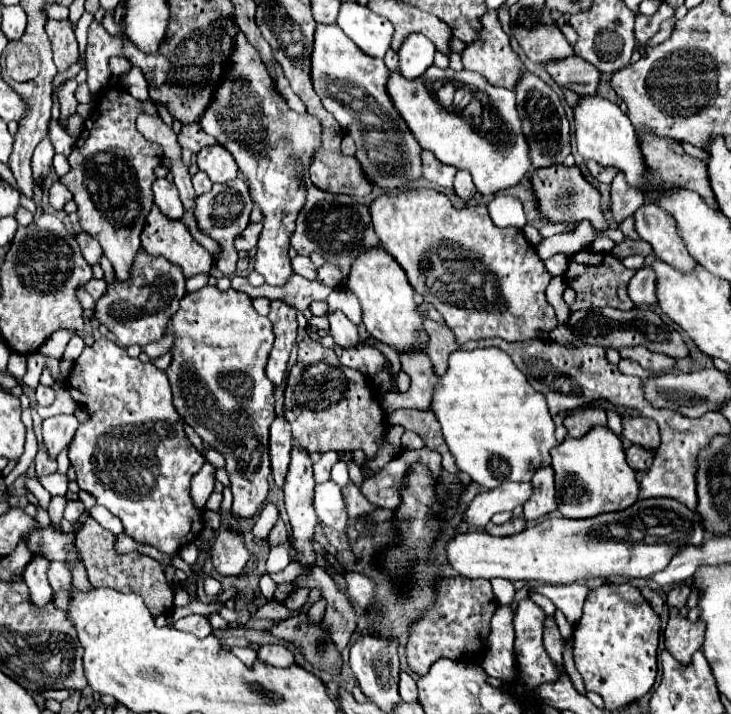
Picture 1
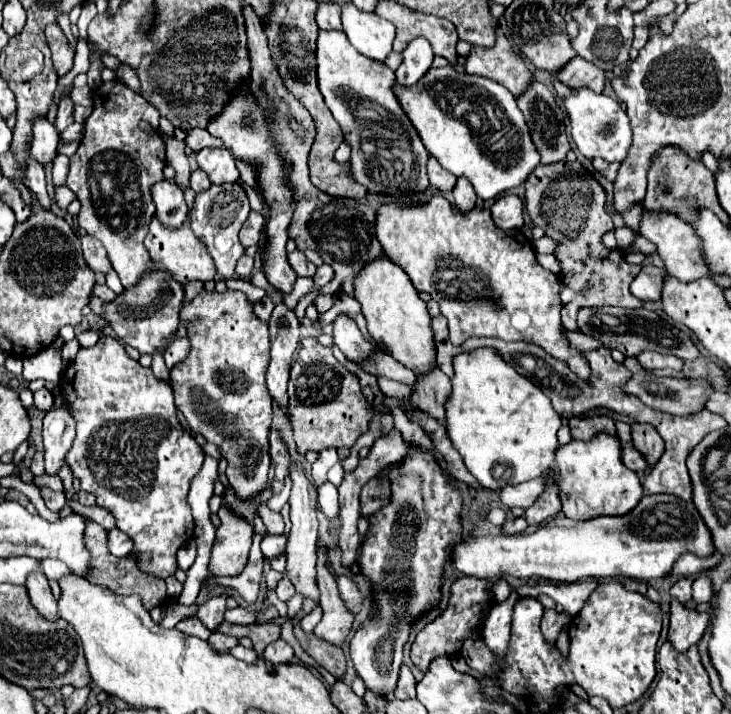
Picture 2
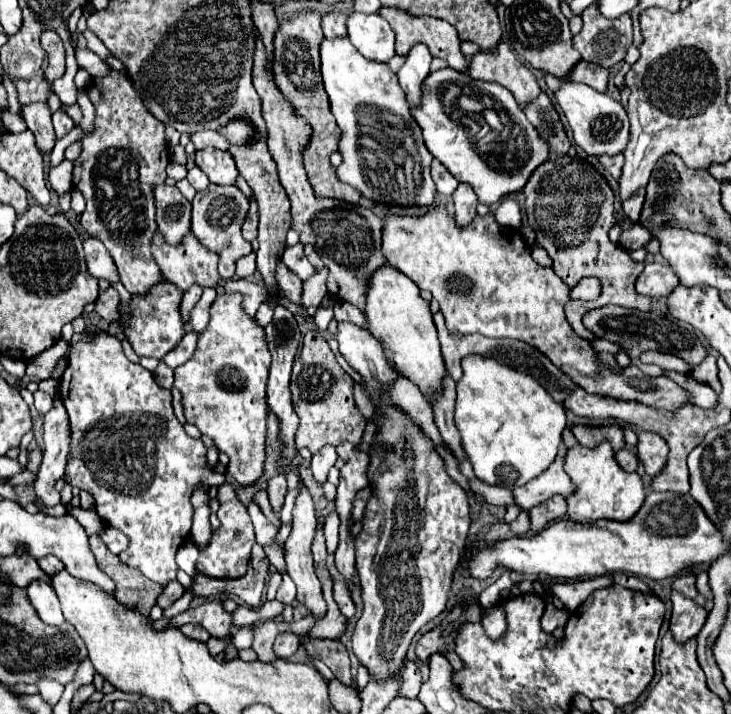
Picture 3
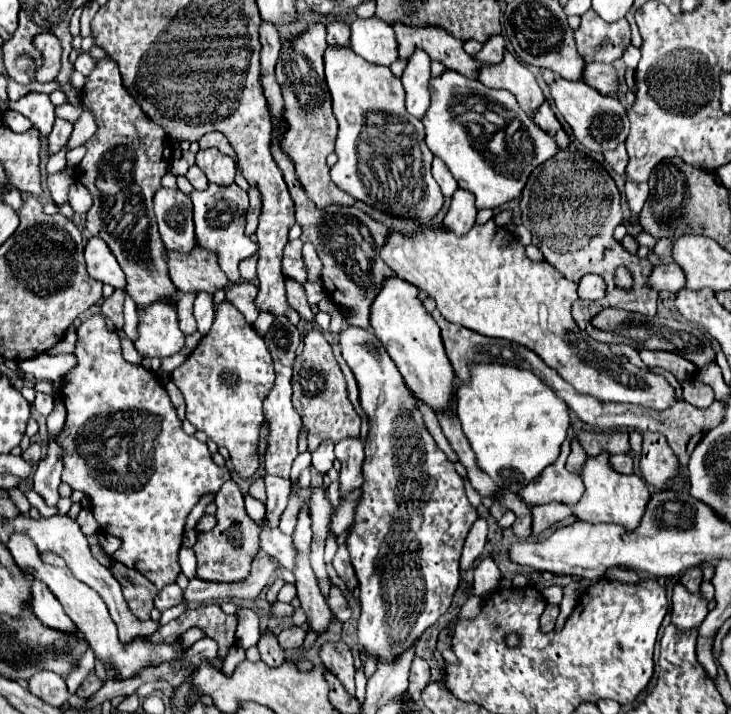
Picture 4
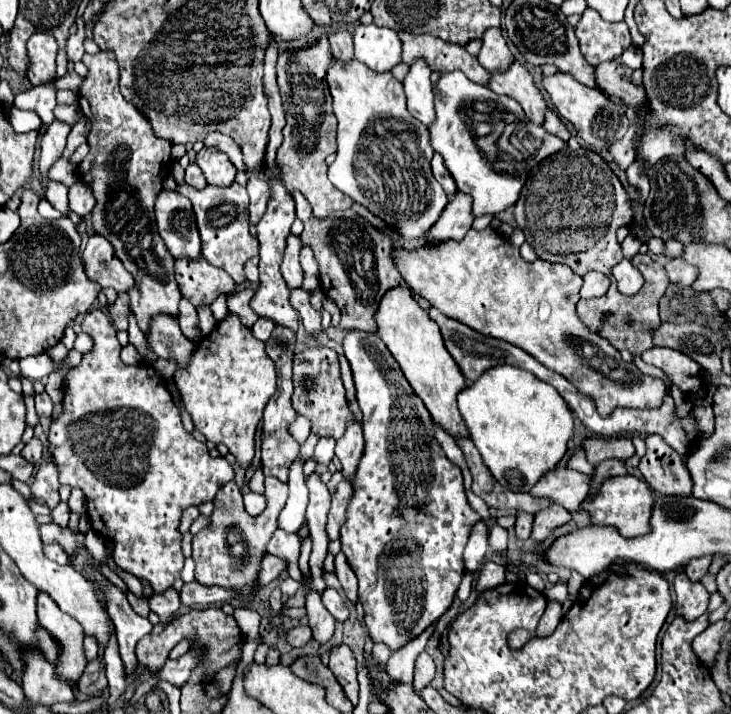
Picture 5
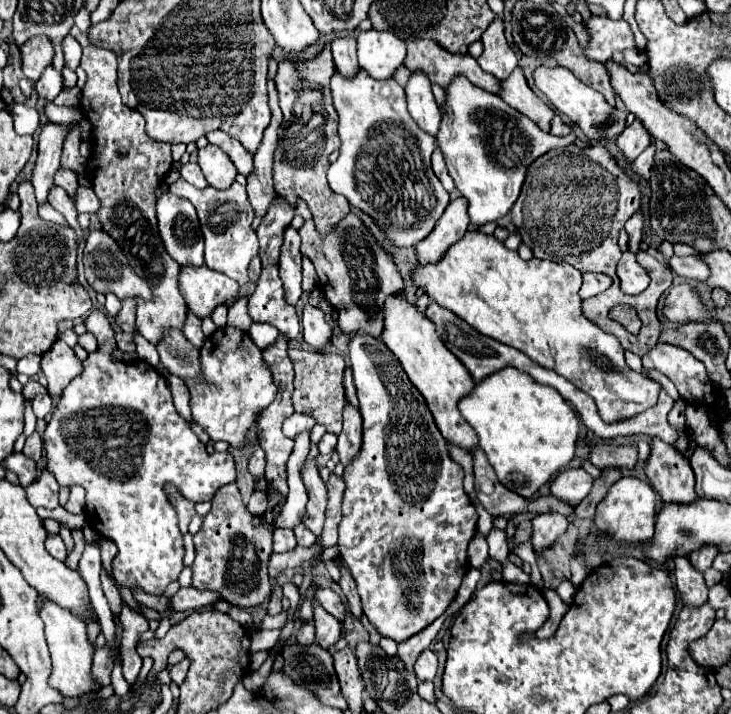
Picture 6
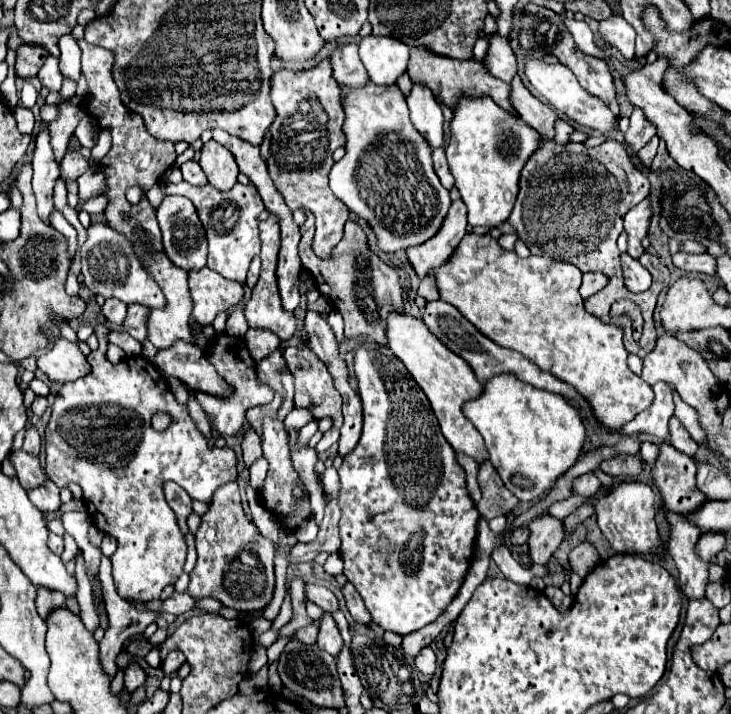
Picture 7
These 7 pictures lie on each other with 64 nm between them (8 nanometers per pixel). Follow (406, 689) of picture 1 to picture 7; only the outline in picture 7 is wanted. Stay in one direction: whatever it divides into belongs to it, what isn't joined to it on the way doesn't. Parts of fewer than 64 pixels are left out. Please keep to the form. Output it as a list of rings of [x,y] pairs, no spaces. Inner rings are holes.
[[[422,648],[422,652],[414,660],[414,666],[416,666],[418,672],[422,672],[426,676],[432,676],[434,670],[436,670],[436,656],[434,656],[432,648]]]

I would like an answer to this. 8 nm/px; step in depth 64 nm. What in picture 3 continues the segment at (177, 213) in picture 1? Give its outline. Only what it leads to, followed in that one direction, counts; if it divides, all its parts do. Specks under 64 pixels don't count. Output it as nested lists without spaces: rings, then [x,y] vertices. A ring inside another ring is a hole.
[[[160,184],[154,188],[156,198],[156,222],[158,230],[170,240],[170,244],[178,244],[186,232],[190,232],[190,202],[180,194],[176,186]]]

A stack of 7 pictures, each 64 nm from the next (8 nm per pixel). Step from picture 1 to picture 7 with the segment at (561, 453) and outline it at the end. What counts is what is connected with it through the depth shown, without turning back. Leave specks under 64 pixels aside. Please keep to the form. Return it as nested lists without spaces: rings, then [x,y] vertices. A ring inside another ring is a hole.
[[[620,482],[608,496],[596,502],[596,522],[604,534],[604,538],[618,552],[650,552],[658,550],[660,534],[656,526],[656,494],[648,484],[642,482]],[[628,544],[634,544],[634,550],[628,550]]]

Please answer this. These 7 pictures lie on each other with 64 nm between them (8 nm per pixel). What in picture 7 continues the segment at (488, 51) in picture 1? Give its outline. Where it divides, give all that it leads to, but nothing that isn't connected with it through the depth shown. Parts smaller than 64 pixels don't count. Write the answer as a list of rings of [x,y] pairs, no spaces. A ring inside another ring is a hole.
[[[518,74],[510,82],[510,104],[518,112],[518,116],[522,120],[528,120],[528,124],[542,136],[550,140],[554,138],[554,120],[558,118],[558,114],[550,106],[542,104],[536,96],[532,96]]]

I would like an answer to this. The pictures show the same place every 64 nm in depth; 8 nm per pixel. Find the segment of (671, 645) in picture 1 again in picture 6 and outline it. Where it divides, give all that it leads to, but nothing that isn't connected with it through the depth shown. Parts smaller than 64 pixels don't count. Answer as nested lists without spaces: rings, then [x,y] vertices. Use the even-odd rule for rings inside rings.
[[[688,558],[676,560],[676,590],[680,592],[682,604],[690,608],[702,608],[708,602],[708,588],[704,584],[704,576],[696,572]]]

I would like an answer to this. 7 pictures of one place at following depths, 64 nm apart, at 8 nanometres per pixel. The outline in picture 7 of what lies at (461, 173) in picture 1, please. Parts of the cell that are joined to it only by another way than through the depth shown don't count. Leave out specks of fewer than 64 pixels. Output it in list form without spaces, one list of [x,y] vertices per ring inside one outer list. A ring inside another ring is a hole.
[[[454,200],[440,230],[424,244],[418,244],[418,246],[406,250],[408,260],[412,262],[412,266],[420,278],[424,278],[428,274],[428,270],[442,266],[450,258],[454,248],[464,238],[466,226],[468,226],[466,204],[462,204],[462,200]]]

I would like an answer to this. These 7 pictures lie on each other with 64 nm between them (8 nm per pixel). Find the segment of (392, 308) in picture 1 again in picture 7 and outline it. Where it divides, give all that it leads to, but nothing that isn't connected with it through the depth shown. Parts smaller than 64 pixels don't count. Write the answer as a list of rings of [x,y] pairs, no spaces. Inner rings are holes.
[[[402,310],[390,312],[386,336],[388,336],[388,348],[402,360],[402,364],[408,368],[410,376],[414,378],[414,382],[428,396],[432,412],[438,418],[442,434],[450,442],[450,446],[456,452],[464,452],[464,454],[476,458],[478,462],[484,460],[484,458],[488,458],[488,452],[486,452],[482,436],[472,426],[472,422],[468,418],[464,418],[464,414],[460,410],[466,400],[472,400],[472,398],[480,396],[480,392],[482,392],[482,384],[476,380],[472,368],[460,356],[456,356],[454,352],[450,352],[430,332],[430,328],[424,324],[422,318],[410,316],[410,314],[402,312]]]

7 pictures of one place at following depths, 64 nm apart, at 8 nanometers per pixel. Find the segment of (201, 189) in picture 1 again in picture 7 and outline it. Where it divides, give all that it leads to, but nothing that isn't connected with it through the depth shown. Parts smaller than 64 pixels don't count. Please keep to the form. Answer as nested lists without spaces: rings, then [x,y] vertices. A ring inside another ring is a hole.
[[[190,160],[190,162],[182,164],[180,170],[182,170],[184,180],[190,182],[192,186],[204,186],[204,184],[208,184],[208,180],[206,180],[206,176],[204,176],[204,172],[202,172],[202,168],[200,168],[198,162]]]

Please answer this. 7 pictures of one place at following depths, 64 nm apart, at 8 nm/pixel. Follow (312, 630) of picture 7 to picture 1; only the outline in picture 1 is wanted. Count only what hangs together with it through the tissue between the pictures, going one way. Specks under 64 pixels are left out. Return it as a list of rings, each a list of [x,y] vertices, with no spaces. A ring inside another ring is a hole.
[[[266,644],[258,650],[258,660],[272,666],[290,666],[294,664],[294,654],[284,644]]]

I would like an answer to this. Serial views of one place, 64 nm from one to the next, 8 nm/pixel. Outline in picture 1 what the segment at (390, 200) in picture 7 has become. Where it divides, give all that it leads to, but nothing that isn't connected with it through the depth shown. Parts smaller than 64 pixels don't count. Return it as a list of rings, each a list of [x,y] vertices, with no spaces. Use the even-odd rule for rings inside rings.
[[[318,24],[314,32],[314,50],[312,50],[312,64],[310,64],[310,78],[316,94],[320,96],[324,108],[340,122],[340,126],[354,138],[358,152],[356,158],[362,164],[362,170],[366,176],[386,188],[386,190],[406,190],[412,186],[414,180],[422,176],[420,170],[420,144],[410,136],[410,130],[406,128],[406,122],[394,112],[388,96],[386,96],[386,80],[390,76],[390,70],[386,68],[382,58],[372,58],[364,54],[356,44],[336,26],[336,24]]]

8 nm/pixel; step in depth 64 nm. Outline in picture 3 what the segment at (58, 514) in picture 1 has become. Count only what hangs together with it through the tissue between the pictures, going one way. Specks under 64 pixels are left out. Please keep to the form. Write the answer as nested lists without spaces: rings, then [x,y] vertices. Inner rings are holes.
[[[54,400],[54,406],[50,412],[44,414],[44,460],[38,472],[38,480],[34,482],[36,496],[46,504],[46,506],[56,506],[60,504],[60,492],[56,492],[54,482],[62,478],[64,468],[66,468],[66,456],[70,452],[70,420],[66,414],[66,408],[62,400]]]

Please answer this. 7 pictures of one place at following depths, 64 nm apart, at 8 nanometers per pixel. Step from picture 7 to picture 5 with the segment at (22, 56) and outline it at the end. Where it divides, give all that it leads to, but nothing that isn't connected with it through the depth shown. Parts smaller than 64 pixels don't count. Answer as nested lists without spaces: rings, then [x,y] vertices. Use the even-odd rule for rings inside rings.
[[[36,32],[28,40],[28,52],[32,58],[32,66],[28,68],[30,84],[38,86],[56,78],[56,56],[58,44],[56,38],[44,32]]]

